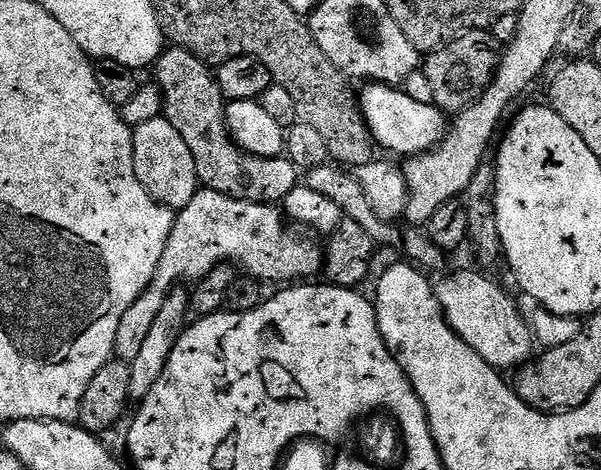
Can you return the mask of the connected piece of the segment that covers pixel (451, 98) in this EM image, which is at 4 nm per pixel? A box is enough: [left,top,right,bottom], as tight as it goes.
[422,30,501,117]

